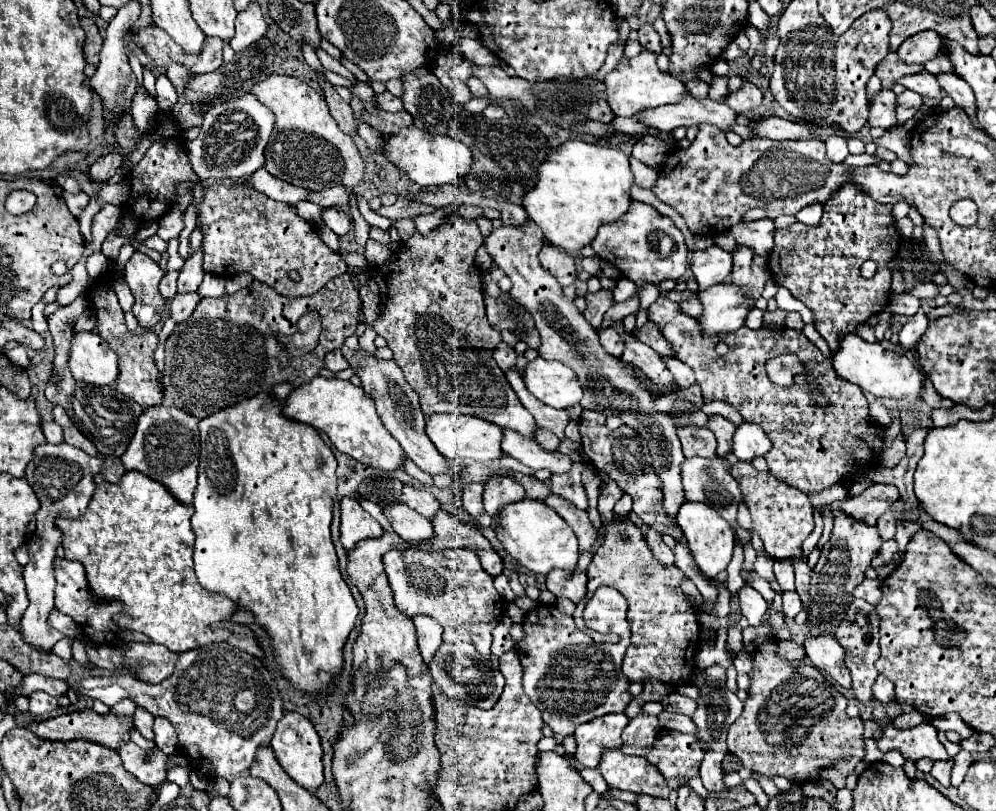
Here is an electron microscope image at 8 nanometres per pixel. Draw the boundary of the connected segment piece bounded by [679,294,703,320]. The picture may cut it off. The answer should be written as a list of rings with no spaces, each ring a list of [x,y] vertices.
[[[693,294],[693,298],[689,298],[689,300],[681,300],[681,302],[679,302],[679,308],[681,308],[681,312],[685,312],[687,316],[691,316],[691,318],[695,318],[695,320],[697,320],[697,316],[701,316],[701,312],[703,312],[701,300],[697,300],[697,294]]]

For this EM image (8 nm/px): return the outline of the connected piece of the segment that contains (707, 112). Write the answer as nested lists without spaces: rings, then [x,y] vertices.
[[[685,96],[685,100],[653,110],[639,112],[635,120],[645,124],[647,128],[655,128],[661,132],[671,132],[677,126],[693,126],[693,124],[715,124],[723,132],[731,130],[735,124],[735,112],[723,104],[723,102],[713,102],[709,98],[697,100],[693,96]]]

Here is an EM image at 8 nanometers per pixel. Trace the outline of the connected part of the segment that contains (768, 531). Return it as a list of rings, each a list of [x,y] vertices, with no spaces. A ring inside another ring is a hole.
[[[737,462],[731,470],[733,478],[739,482],[739,488],[743,492],[743,500],[749,502],[749,512],[753,518],[753,530],[759,532],[763,546],[767,554],[775,560],[791,560],[795,571],[795,591],[803,603],[805,610],[809,606],[809,582],[813,575],[813,569],[808,566],[808,560],[795,560],[801,552],[801,542],[813,532],[813,508],[801,490],[783,484],[771,474],[757,472],[749,462]]]

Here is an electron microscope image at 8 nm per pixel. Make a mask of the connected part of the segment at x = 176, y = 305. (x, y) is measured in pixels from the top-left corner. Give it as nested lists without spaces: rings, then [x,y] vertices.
[[[193,292],[193,294],[177,294],[177,296],[173,298],[171,306],[169,306],[171,318],[175,320],[175,324],[185,322],[185,320],[191,316],[191,312],[195,310],[195,306],[199,304],[199,300],[201,300],[201,298],[199,298],[197,292]]]

